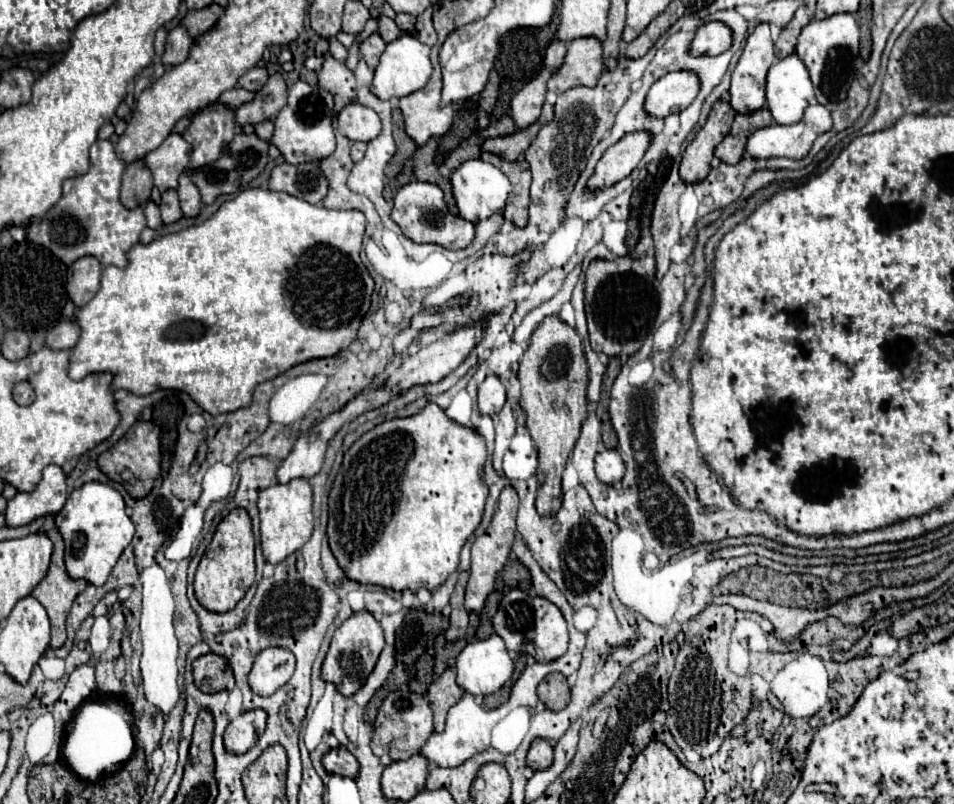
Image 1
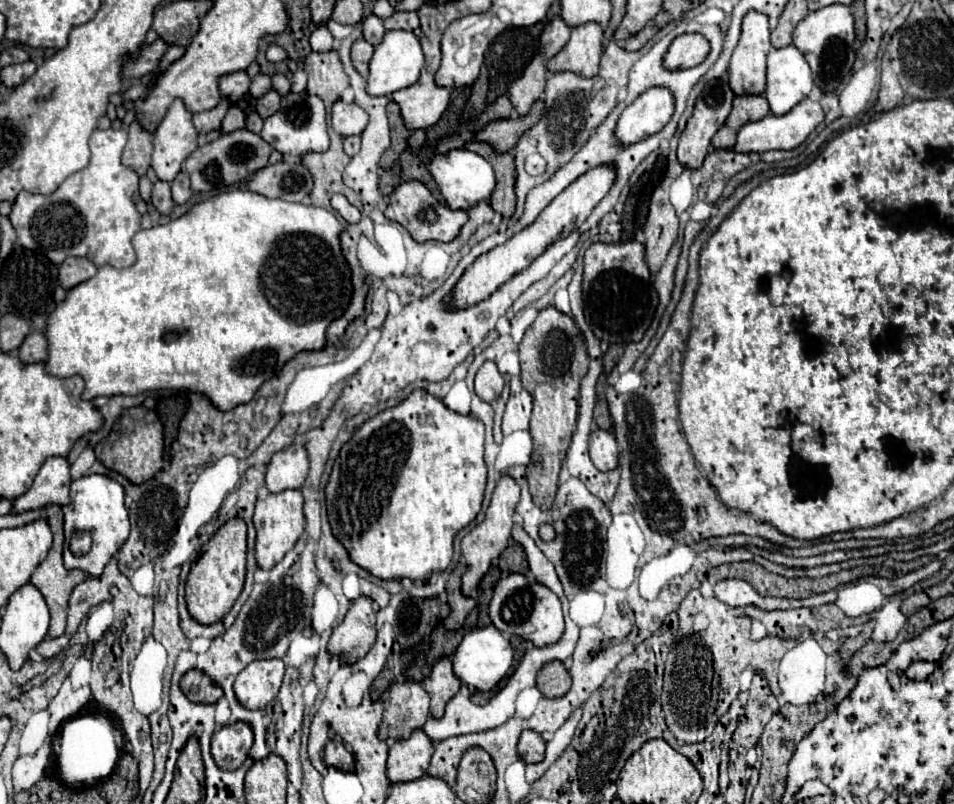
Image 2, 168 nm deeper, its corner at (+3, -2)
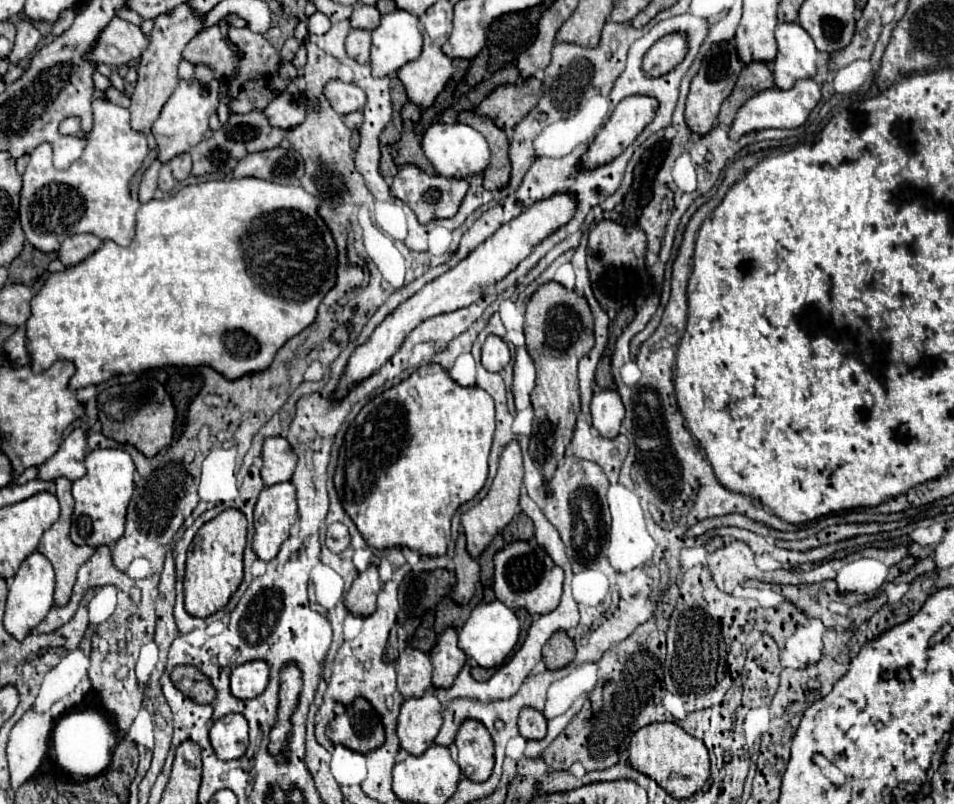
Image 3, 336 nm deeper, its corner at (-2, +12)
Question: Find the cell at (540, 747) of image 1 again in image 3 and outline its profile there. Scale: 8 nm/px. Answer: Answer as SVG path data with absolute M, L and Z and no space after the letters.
M522 708L522 714L518 718L518 728L526 740L540 740L546 736L546 718L540 710Z

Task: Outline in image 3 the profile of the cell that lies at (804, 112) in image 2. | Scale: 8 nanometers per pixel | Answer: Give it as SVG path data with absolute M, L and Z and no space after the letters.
M798 80L790 90L780 90L780 88L762 90L740 106L736 118L730 126L728 138L738 140L744 134L758 132L764 128L798 128L806 122L810 110L818 104L818 100L820 100L820 86L814 80Z

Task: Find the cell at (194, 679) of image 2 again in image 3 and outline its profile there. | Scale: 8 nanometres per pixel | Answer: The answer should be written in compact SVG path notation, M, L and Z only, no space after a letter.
M176 666L170 674L172 684L192 698L198 704L212 704L216 700L216 692L210 680L194 666Z

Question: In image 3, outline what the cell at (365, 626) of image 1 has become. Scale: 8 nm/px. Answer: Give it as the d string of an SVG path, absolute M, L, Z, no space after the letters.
M370 564L352 582L352 586L344 598L346 608L358 616L370 616L376 610L376 596L380 592L380 588L382 588L382 582L378 576L378 566Z

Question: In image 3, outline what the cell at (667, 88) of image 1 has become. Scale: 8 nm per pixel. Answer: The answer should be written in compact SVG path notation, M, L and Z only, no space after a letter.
M630 96L630 98L624 98L616 106L616 110L612 112L610 120L596 134L596 138L592 140L588 150L584 152L582 162L580 162L582 170L592 170L594 166L604 166L606 162L612 162L618 154L622 154L636 140L636 136L646 128L646 124L654 118L656 106L658 106L658 102L654 98L650 98L650 96Z

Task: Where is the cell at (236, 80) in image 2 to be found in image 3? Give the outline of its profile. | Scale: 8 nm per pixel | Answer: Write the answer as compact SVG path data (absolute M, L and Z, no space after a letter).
M216 24L194 36L186 44L182 58L192 64L208 64L222 80L230 80L238 68L238 58L224 42L222 32Z

